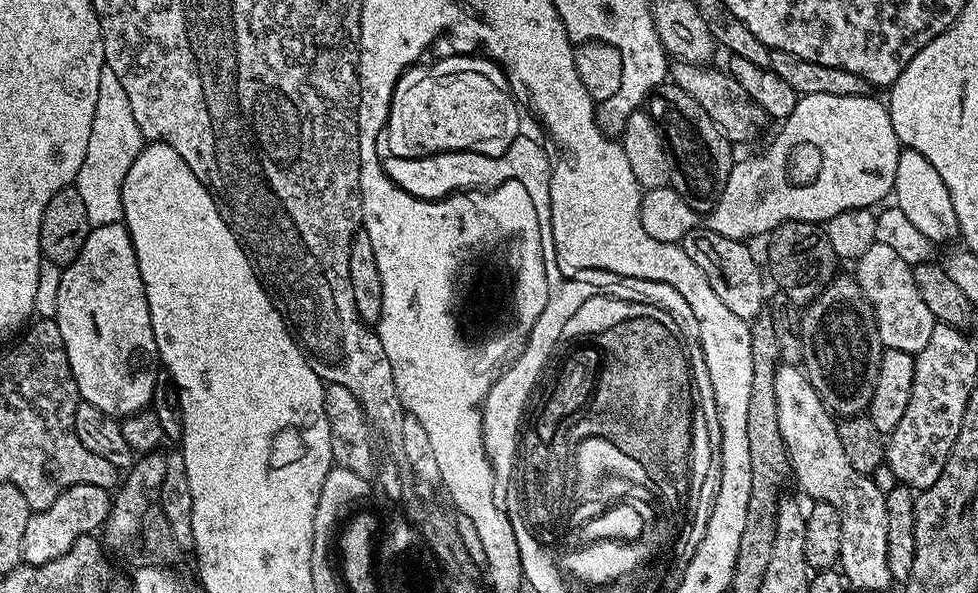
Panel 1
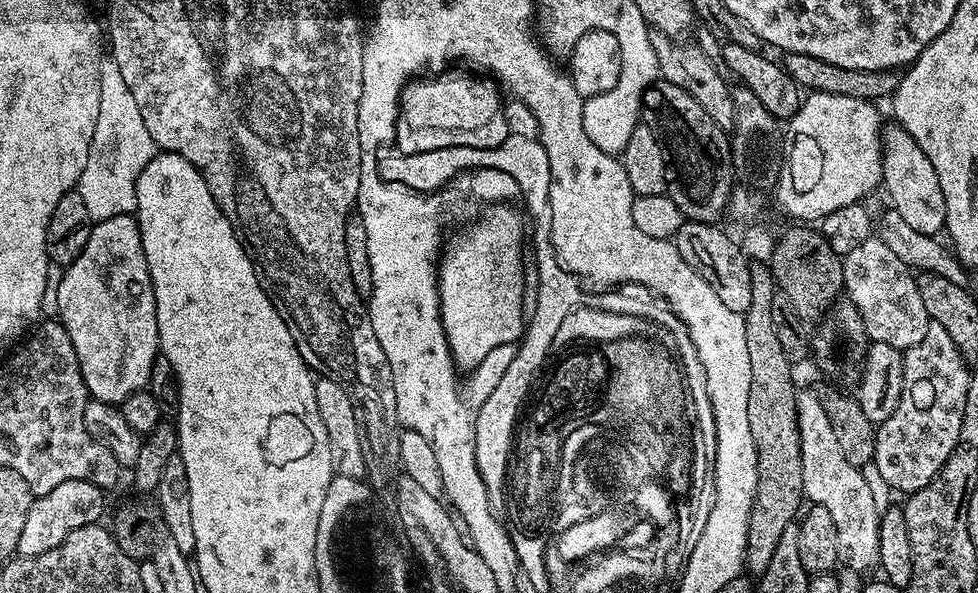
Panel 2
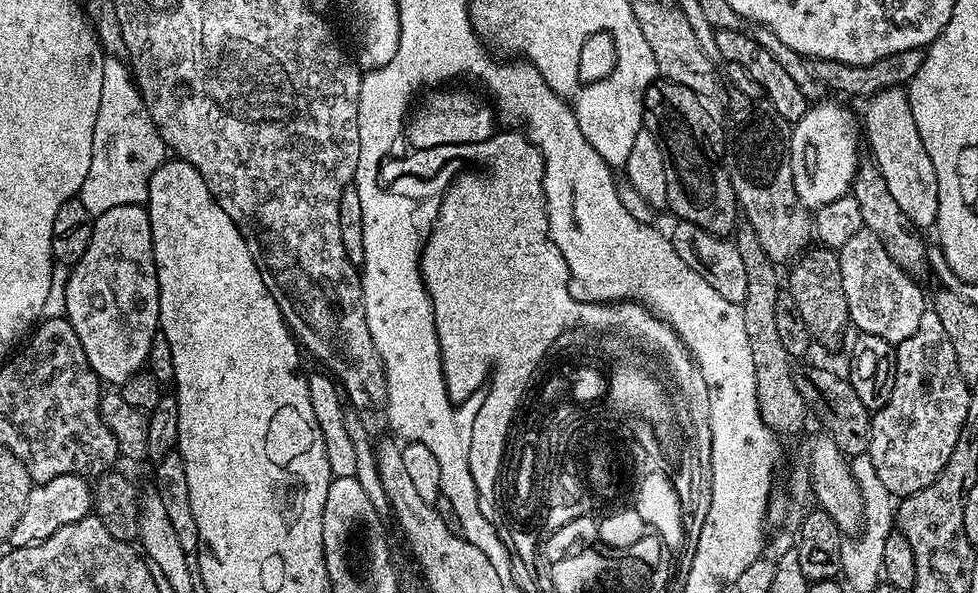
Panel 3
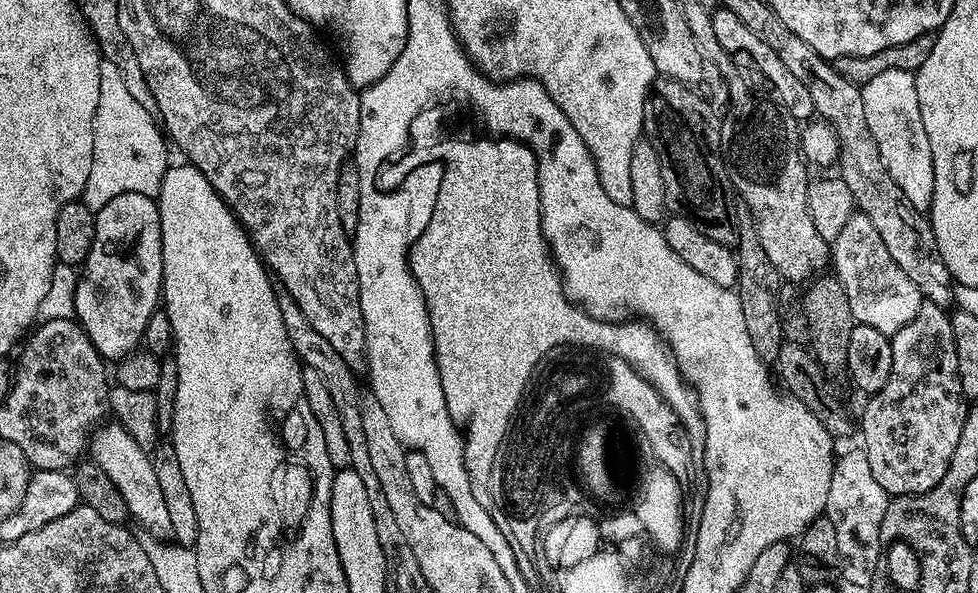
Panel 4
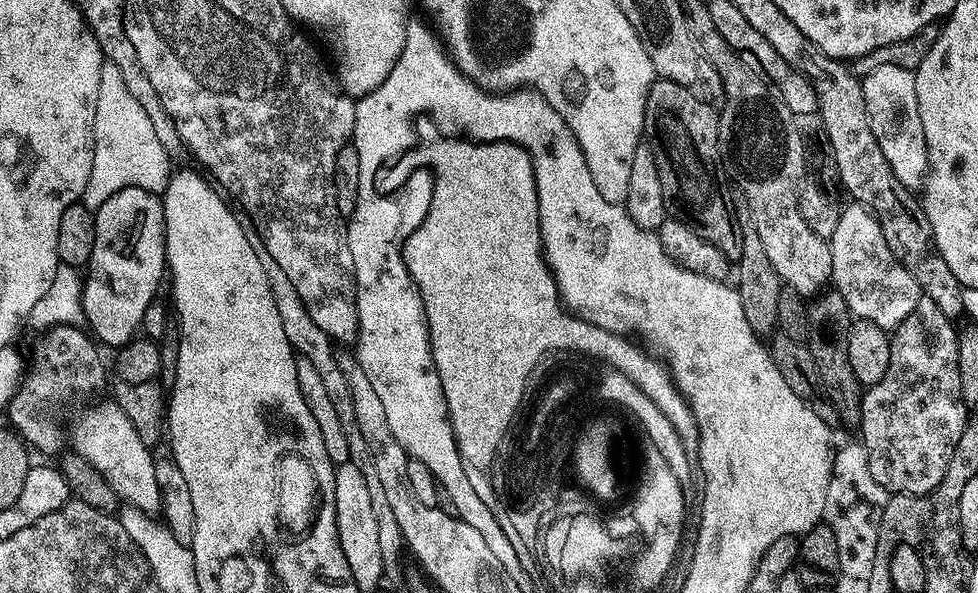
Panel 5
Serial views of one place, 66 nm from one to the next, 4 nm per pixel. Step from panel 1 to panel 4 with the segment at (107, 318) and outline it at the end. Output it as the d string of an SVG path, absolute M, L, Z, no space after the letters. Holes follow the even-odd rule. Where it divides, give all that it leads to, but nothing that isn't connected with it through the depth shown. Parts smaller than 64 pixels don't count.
M118 194L95 214L94 242L73 294L74 316L98 354L105 361L119 362L141 347L150 316L162 300L160 205L146 194Z

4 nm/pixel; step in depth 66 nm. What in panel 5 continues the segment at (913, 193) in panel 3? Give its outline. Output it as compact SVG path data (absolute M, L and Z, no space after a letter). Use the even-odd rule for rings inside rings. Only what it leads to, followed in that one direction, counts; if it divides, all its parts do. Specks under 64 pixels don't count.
M874 66L870 74L863 76L860 85L866 98L870 130L874 130L874 138L878 138L878 146L882 146L890 168L907 188L923 189L924 177L928 174L928 147L918 110L915 71L902 66Z

